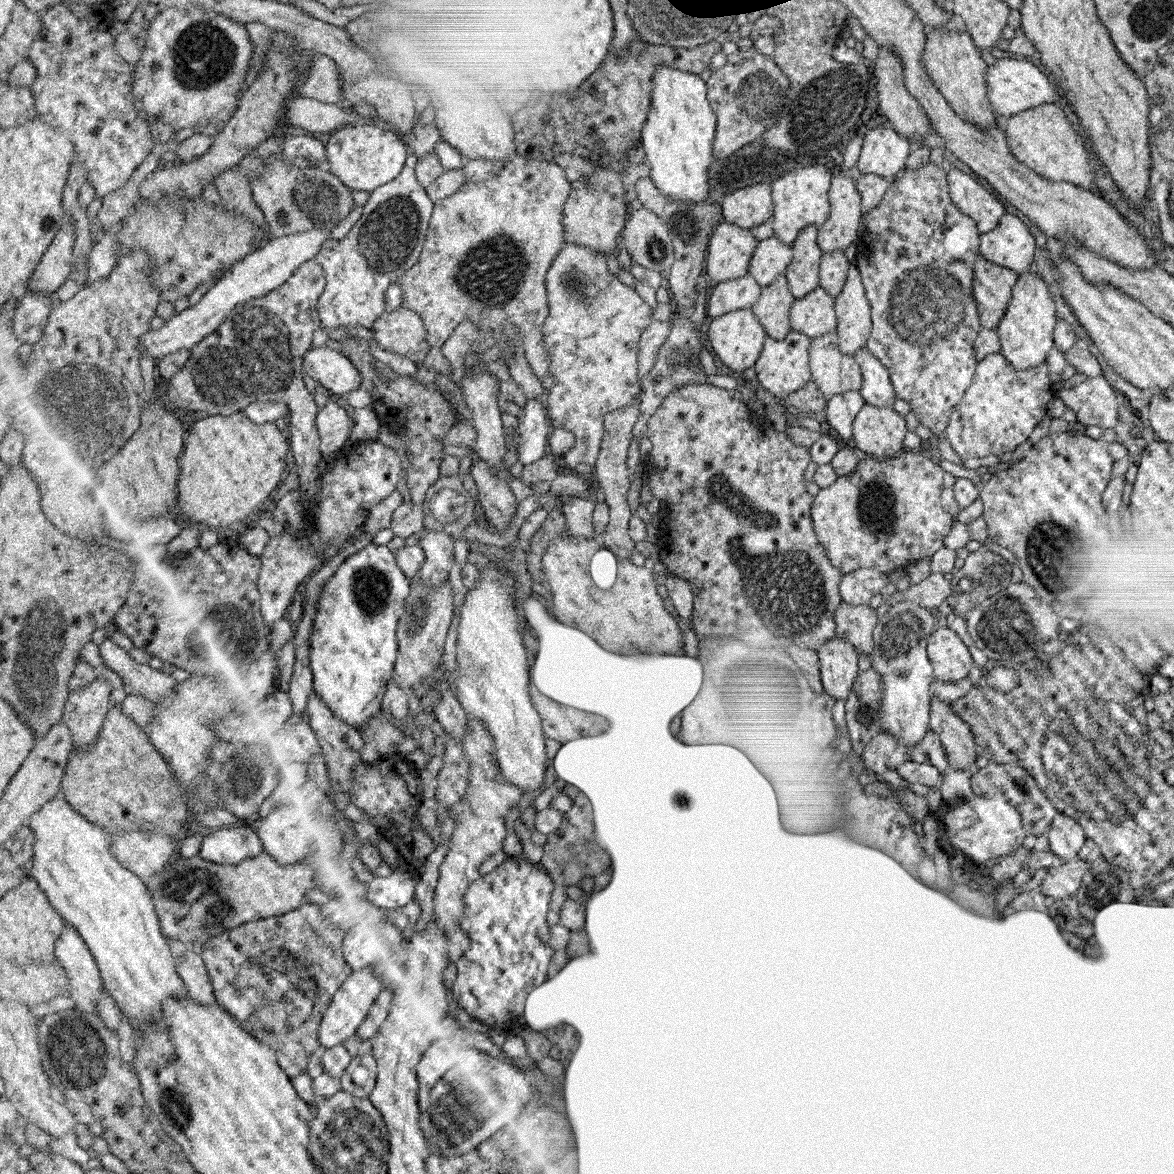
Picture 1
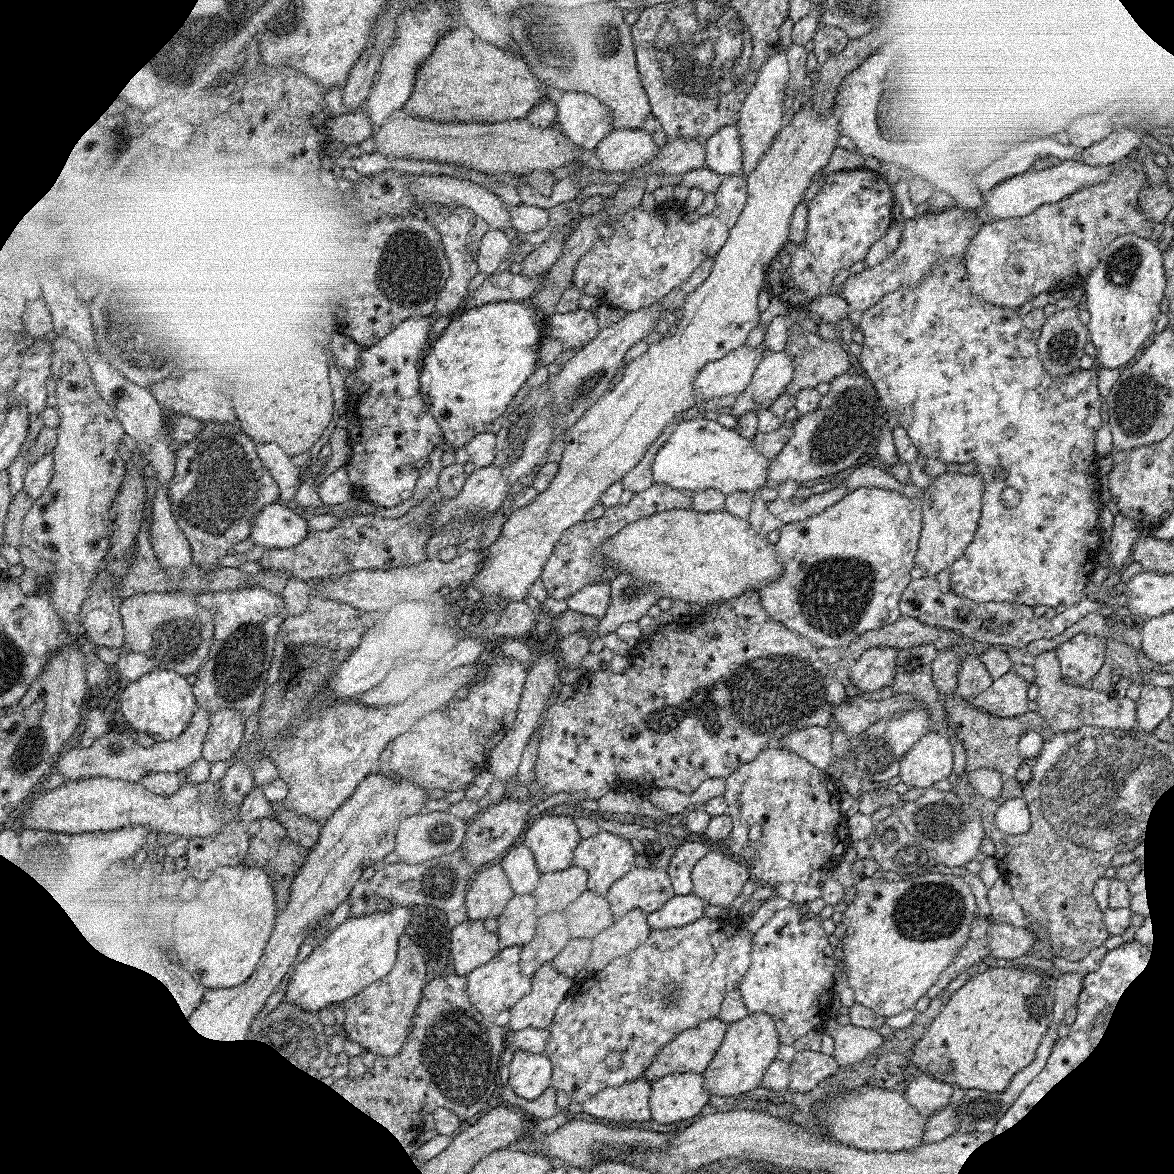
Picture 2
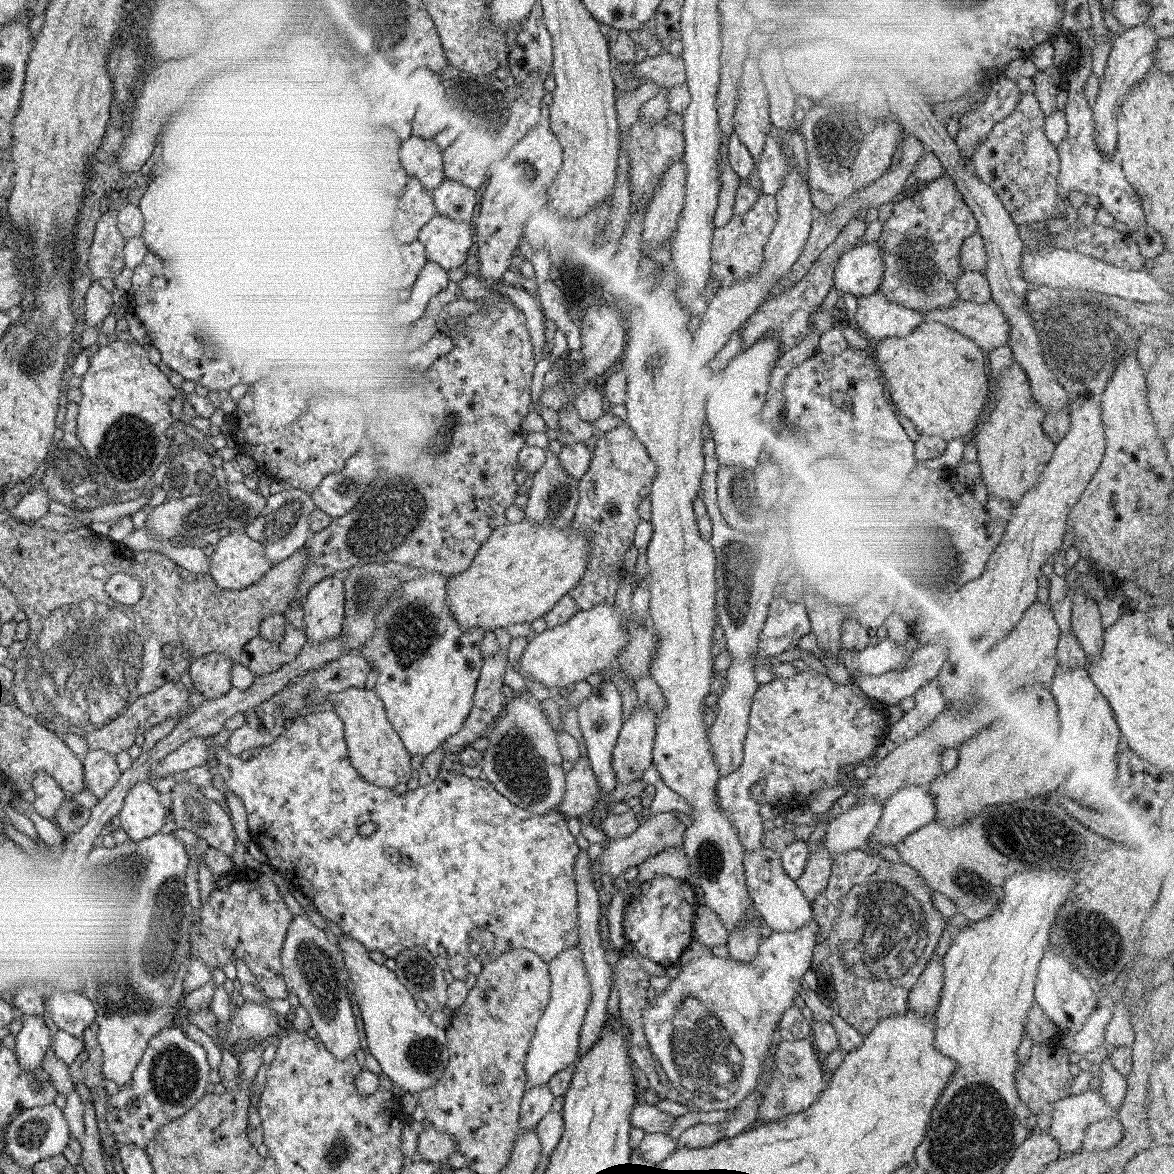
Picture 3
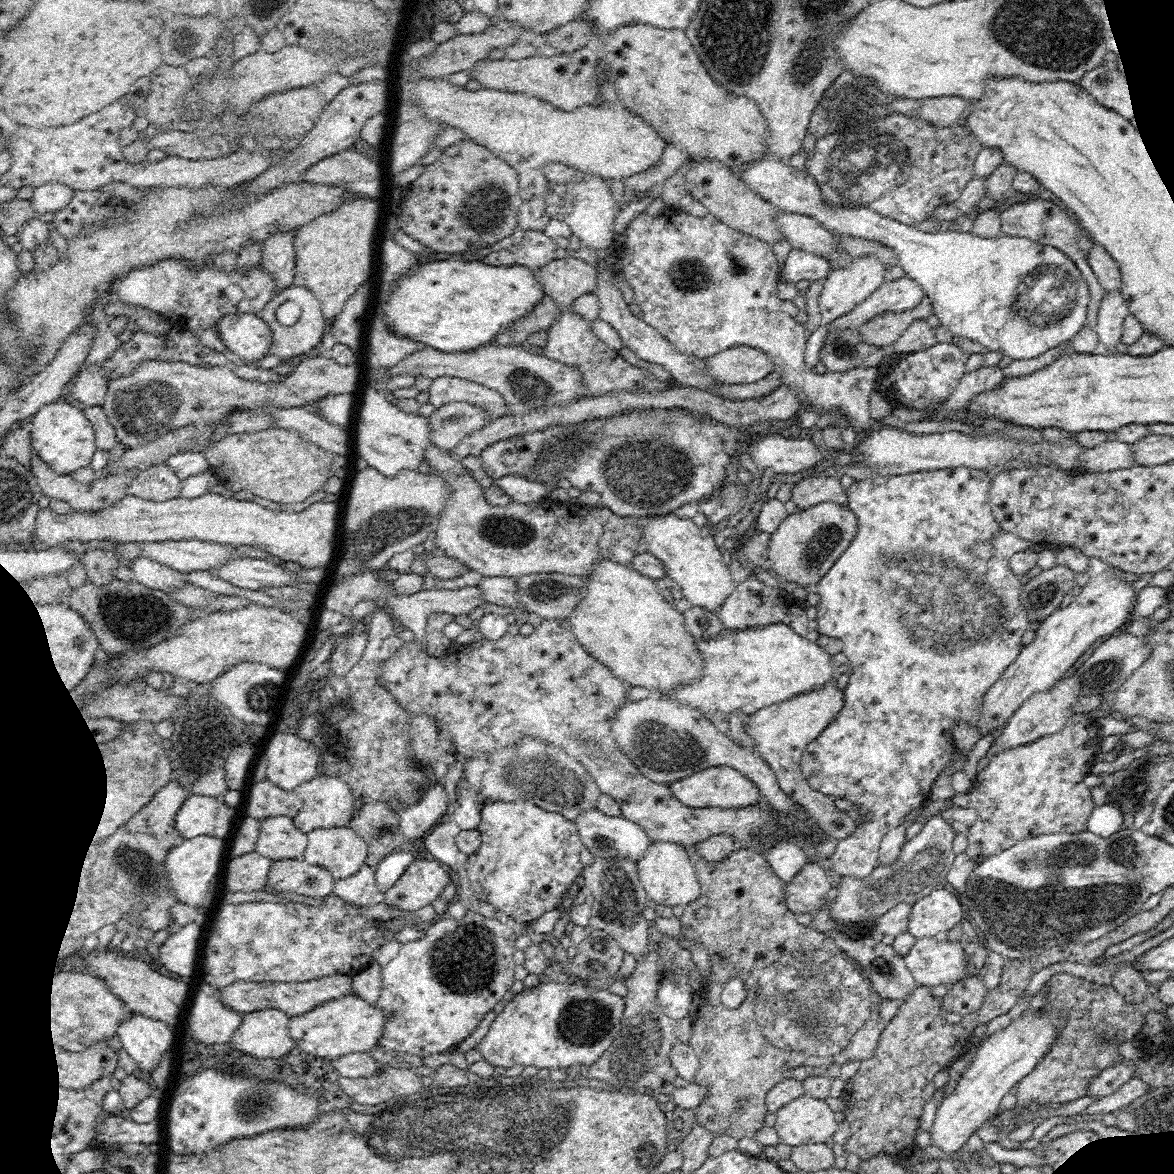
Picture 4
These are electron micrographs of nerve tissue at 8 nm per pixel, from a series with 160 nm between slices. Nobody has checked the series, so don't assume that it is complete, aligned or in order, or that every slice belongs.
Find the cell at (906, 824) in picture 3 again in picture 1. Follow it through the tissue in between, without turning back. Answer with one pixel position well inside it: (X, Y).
(231, 846)

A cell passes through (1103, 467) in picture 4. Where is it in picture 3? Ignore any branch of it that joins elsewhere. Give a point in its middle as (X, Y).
(537, 1101)

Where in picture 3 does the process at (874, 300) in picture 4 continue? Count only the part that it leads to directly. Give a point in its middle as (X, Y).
(743, 943)

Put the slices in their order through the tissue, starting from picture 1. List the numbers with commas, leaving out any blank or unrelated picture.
1, 2, 3, 4

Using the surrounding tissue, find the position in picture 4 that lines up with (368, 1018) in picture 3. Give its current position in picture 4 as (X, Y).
(1085, 639)

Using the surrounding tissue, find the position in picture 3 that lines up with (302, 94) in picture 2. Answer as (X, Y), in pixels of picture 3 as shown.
(1131, 609)

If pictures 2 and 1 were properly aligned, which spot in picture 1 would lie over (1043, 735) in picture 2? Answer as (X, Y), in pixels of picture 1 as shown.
(1010, 753)

